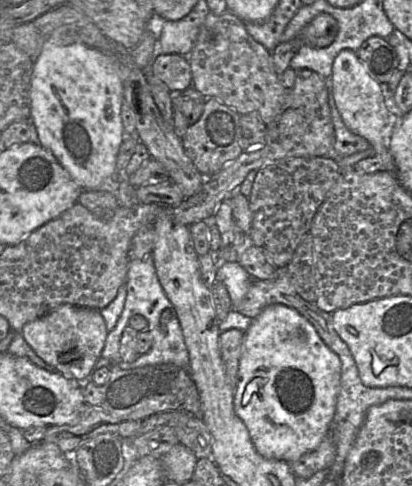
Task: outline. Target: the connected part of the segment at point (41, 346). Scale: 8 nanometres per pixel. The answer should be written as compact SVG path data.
M62 304L42 317L26 323L21 334L45 363L55 367L65 378L81 380L91 376L108 331L99 310Z

